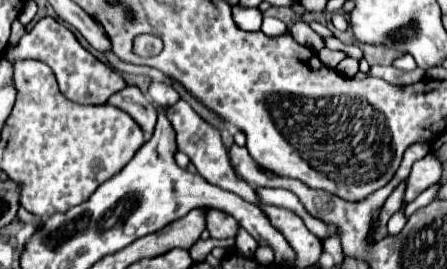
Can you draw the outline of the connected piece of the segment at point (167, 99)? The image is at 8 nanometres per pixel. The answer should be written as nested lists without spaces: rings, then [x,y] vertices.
[[[152,82],[150,84],[148,96],[150,96],[150,100],[154,102],[156,108],[174,106],[180,100],[180,94],[170,84],[160,84],[160,82]]]

